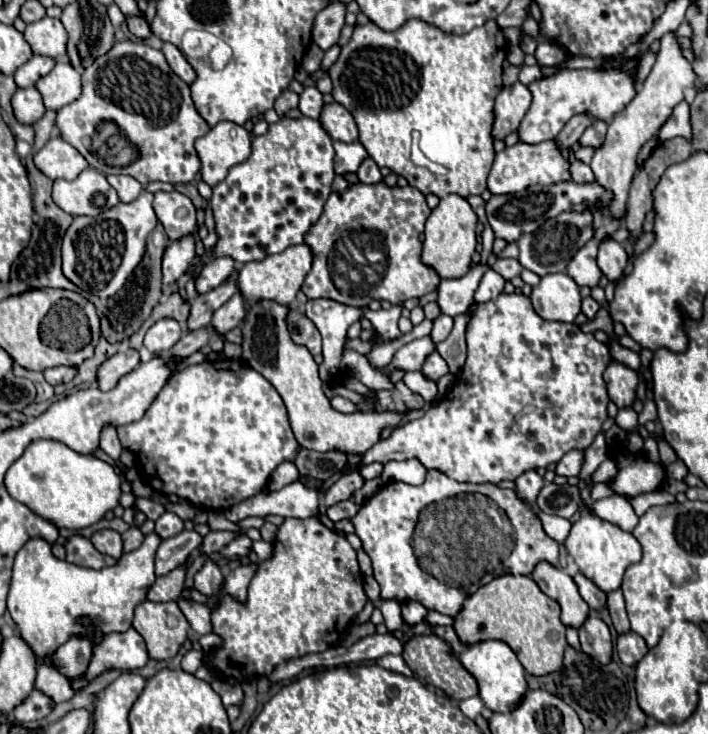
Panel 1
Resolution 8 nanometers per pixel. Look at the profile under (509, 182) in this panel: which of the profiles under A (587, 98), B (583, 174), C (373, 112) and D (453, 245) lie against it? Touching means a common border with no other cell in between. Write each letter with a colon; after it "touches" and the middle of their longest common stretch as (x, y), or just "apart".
A: touches (536, 142)
B: touches (569, 170)
C: touches (489, 171)
D: apart

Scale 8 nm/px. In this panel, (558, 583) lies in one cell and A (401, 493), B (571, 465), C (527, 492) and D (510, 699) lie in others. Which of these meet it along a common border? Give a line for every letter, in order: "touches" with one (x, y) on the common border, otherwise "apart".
A: touches (544, 561)
B: apart
C: apart
D: apart

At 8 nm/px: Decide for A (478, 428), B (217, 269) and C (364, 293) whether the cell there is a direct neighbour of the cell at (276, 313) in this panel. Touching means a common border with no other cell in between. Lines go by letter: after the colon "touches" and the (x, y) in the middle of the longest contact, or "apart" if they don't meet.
A: touches (371, 447)
B: apart
C: apart

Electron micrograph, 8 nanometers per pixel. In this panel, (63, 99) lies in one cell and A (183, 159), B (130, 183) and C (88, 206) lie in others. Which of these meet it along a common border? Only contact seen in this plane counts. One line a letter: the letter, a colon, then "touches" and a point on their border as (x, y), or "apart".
A: touches (76, 98)
B: apart
C: apart

